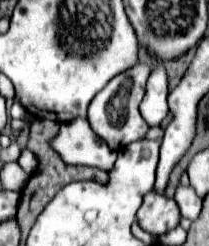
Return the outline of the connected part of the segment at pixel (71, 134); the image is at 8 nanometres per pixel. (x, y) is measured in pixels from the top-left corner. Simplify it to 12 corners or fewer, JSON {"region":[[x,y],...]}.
{"region":[[83,118],[61,124],[53,148],[67,164],[113,170],[113,152]]}

